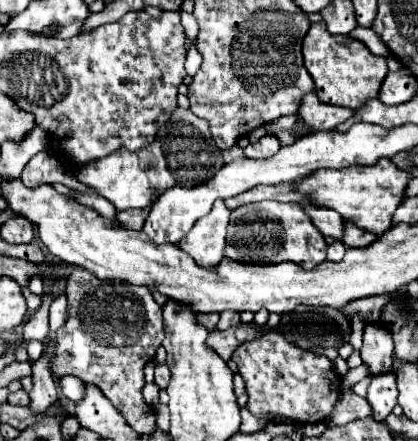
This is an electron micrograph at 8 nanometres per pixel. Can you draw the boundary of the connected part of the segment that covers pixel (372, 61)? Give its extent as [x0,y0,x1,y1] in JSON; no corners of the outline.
[302,22,388,110]

